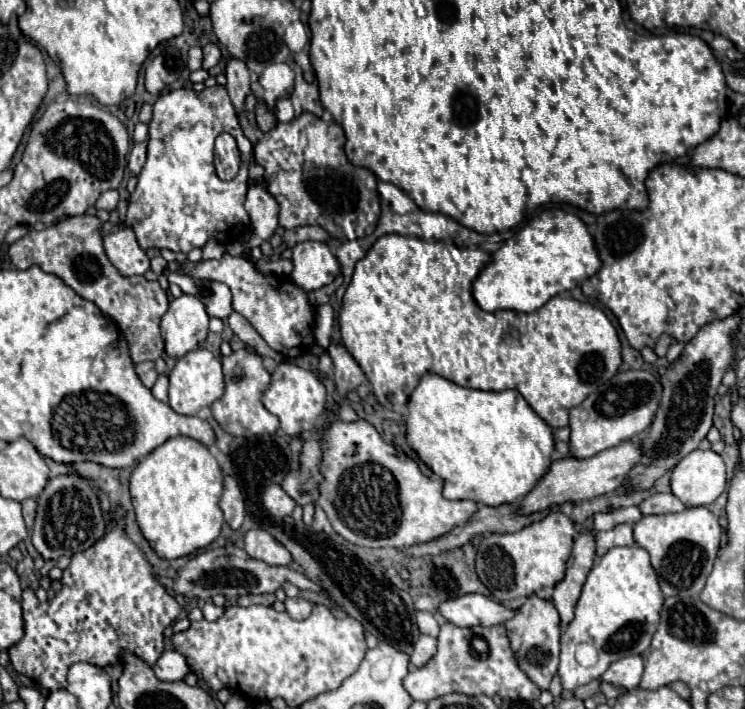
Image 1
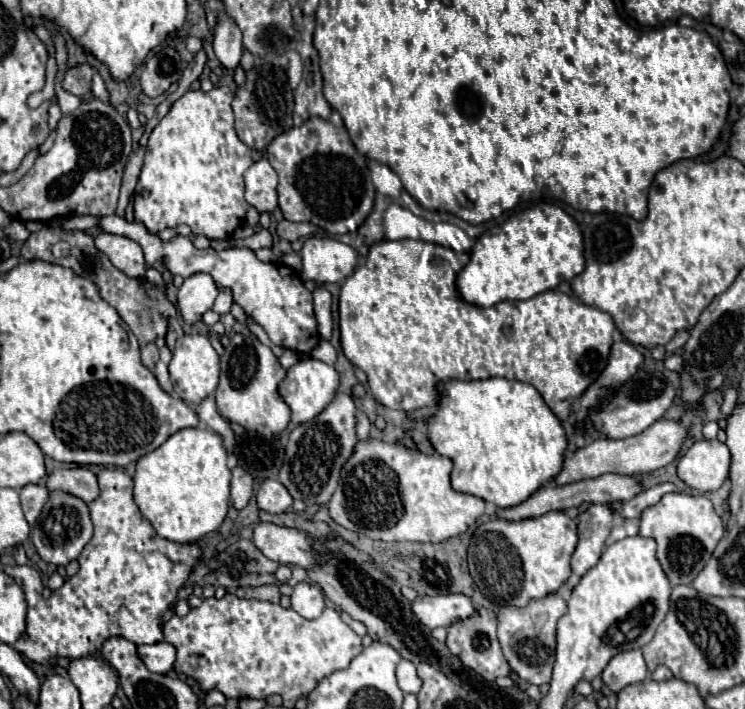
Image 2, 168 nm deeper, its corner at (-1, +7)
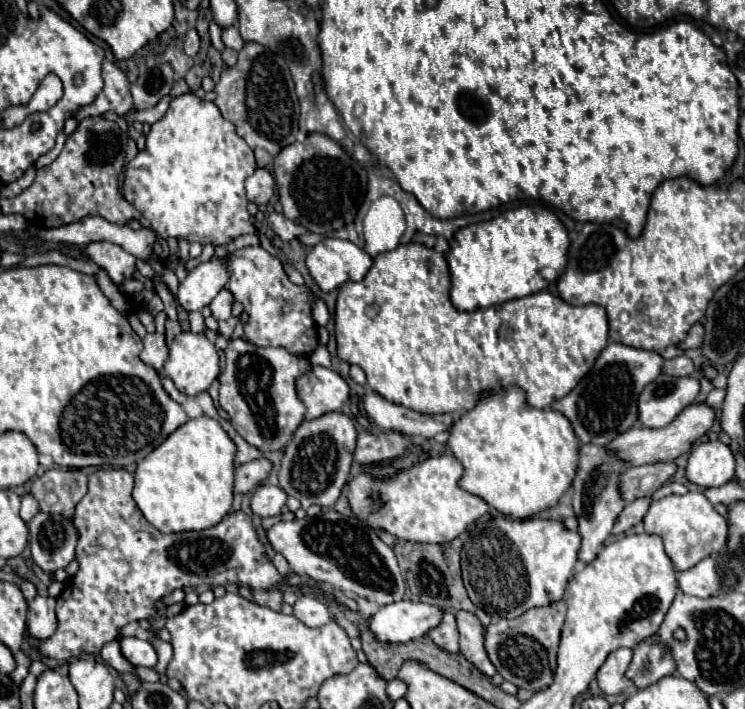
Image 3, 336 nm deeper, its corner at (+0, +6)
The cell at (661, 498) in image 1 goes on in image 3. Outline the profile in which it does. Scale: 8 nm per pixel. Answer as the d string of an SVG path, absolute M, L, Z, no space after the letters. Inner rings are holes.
M642 497L642 499L636 499L636 501L628 503L628 505L622 509L622 513L618 515L612 531L614 531L614 533L624 533L624 531L632 529L636 523L640 523L640 521L644 519L650 503L652 503L650 497Z

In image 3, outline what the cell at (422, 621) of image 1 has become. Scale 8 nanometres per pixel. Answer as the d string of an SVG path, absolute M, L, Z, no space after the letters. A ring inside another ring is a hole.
M446 611L444 613L444 621L432 629L428 633L428 637L438 645L442 647L444 651L450 651L450 653L458 653L458 629L456 629L456 621L454 621L454 615L452 611Z

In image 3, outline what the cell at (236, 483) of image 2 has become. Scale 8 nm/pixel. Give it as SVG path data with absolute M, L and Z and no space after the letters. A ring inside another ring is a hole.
M256 459L256 461L250 461L250 463L238 465L236 473L234 473L234 489L238 493L246 495L248 491L252 491L260 483L264 483L270 469L272 469L272 463L268 459Z

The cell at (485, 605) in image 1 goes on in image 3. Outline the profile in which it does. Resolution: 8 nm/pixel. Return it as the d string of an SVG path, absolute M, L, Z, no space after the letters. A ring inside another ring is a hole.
M398 601L382 607L370 619L370 629L380 641L408 643L410 639L424 637L430 629L442 623L444 611L430 603Z

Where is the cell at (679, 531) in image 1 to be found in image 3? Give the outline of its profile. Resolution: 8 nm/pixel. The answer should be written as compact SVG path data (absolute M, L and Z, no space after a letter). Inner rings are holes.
M690 491L686 495L668 495L660 501L654 501L644 517L644 529L646 533L662 537L666 555L672 559L676 571L688 571L704 557L718 553L724 547L728 535L726 519L698 491Z

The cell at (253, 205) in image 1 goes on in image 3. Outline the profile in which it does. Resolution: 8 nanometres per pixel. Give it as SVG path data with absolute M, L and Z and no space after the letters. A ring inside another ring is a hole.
M256 169L246 179L246 197L256 205L264 205L274 197L274 177L268 169Z

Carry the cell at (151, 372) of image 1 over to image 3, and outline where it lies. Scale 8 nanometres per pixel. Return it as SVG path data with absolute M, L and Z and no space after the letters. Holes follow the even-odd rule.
M148 333L144 337L144 349L140 353L140 359L148 365L152 365L158 373L162 373L164 361L168 359L168 347L164 341L164 335L160 333Z

